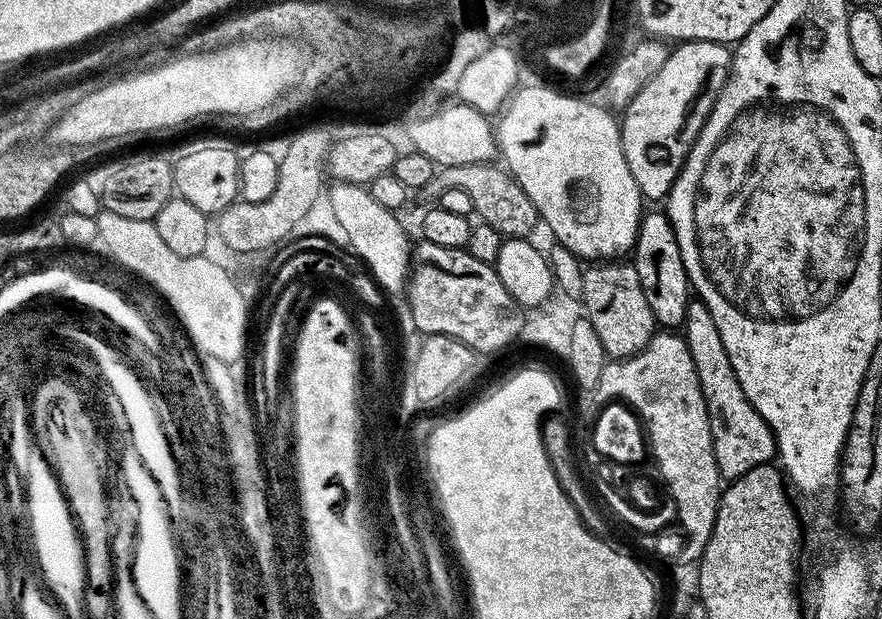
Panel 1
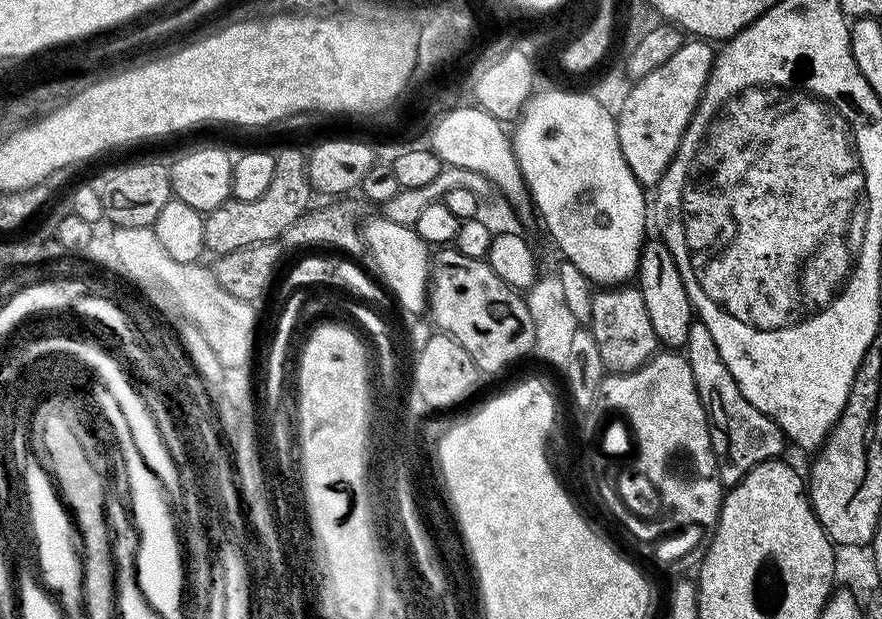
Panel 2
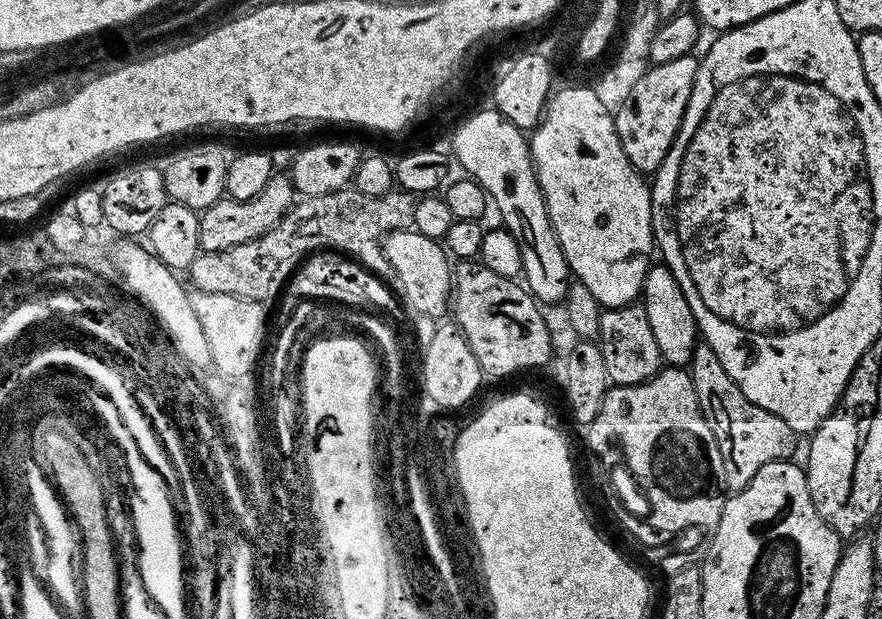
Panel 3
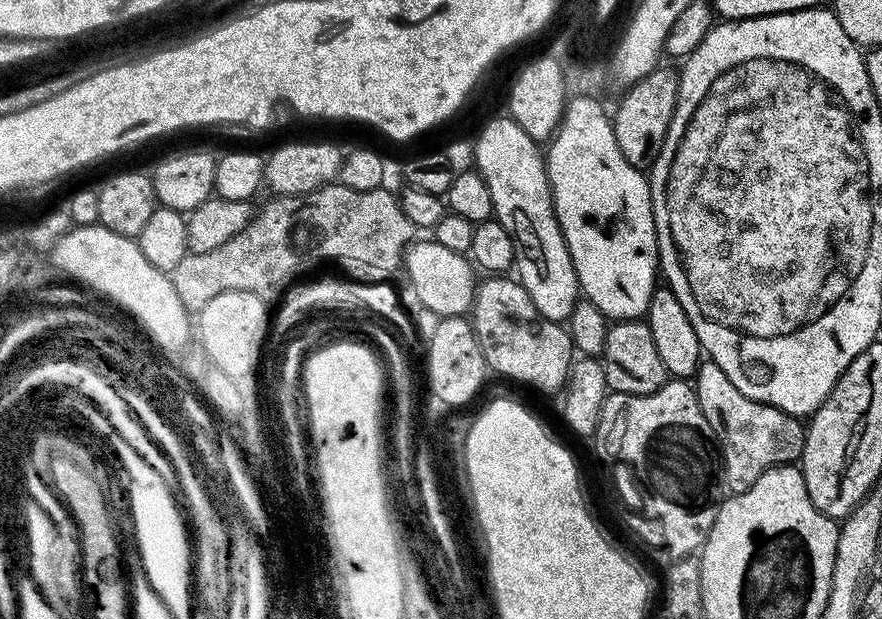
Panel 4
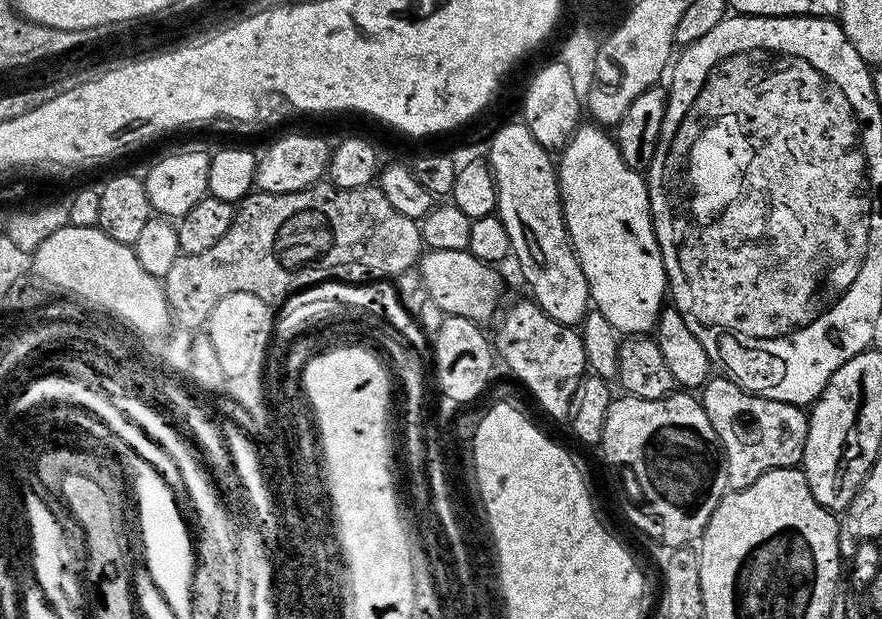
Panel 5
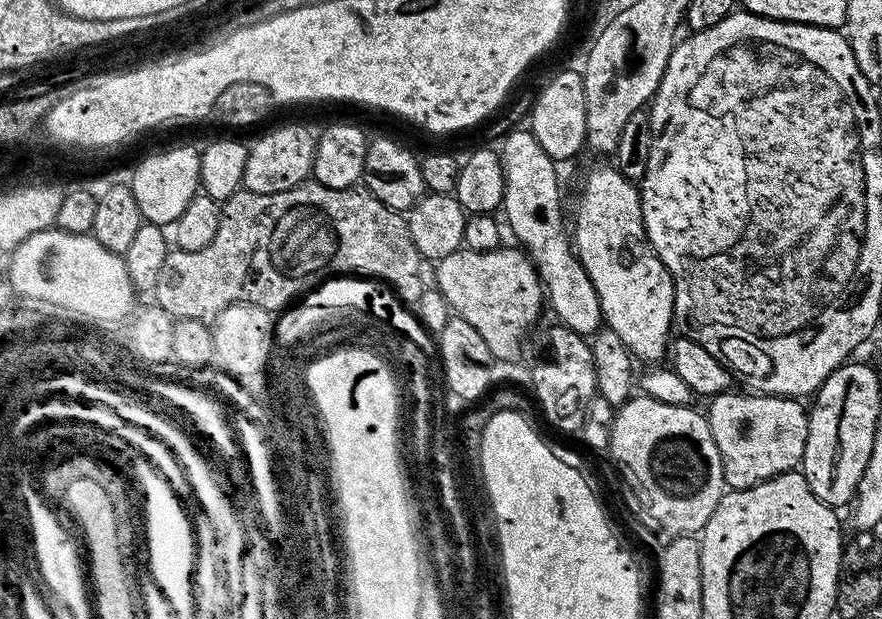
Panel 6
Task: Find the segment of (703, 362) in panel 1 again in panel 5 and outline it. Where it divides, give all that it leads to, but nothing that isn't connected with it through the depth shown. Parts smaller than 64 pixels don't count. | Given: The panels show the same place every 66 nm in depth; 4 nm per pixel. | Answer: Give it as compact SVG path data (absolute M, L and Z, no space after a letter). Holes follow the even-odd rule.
M724 374L709 379L699 393L706 418L720 440L729 489L745 488L775 468L795 468L804 459L808 412L801 405L755 396Z

